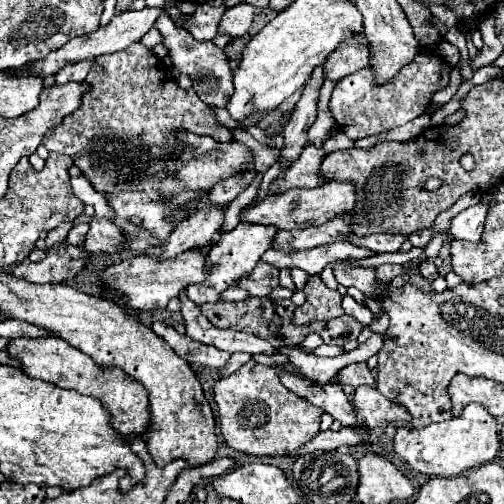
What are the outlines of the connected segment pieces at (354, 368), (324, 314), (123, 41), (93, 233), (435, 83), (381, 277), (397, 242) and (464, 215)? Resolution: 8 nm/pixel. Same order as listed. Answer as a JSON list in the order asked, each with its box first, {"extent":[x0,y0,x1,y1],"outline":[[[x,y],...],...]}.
[{"extent":[337,362,375,386],"outline":[[[355,362],[355,364],[347,364],[345,368],[341,368],[337,372],[337,382],[339,384],[351,384],[351,386],[361,386],[361,384],[369,384],[375,386],[375,378],[367,366],[367,362]]]},{"extent":[293,276,345,324],"outline":[[[309,276],[303,292],[305,304],[295,308],[293,322],[309,324],[313,320],[329,321],[345,313],[341,306],[340,293],[327,288],[319,276]]]},{"extent":[27,8,163,76],"outline":[[[143,8],[143,10],[127,10],[119,16],[113,16],[113,20],[107,24],[107,26],[101,26],[99,30],[95,30],[93,34],[89,36],[77,36],[77,40],[69,40],[69,44],[65,44],[63,48],[55,50],[55,52],[49,52],[47,58],[43,60],[35,60],[35,62],[29,62],[27,66],[37,72],[39,76],[49,76],[53,72],[57,72],[59,68],[63,68],[63,64],[67,62],[77,62],[77,60],[83,60],[83,58],[95,58],[95,56],[101,56],[101,54],[113,54],[113,52],[119,52],[119,50],[125,50],[129,44],[133,42],[139,42],[141,36],[153,28],[157,16],[161,14],[163,10],[161,8]]]},{"extent":[83,216,125,252],"outline":[[[93,216],[91,222],[89,222],[89,232],[85,234],[85,242],[83,242],[83,248],[87,252],[117,252],[121,250],[125,238],[121,234],[121,230],[109,222],[107,218],[99,218],[99,216]]]},{"extent":[329,54,449,138],"outline":[[[417,54],[401,72],[389,80],[389,84],[375,84],[373,82],[373,68],[365,66],[351,76],[345,76],[337,82],[329,108],[333,112],[333,118],[337,120],[339,128],[351,138],[363,138],[371,134],[379,134],[389,128],[397,128],[417,116],[421,116],[431,102],[433,94],[449,84],[449,72],[447,62],[443,62],[435,54]]]},{"extent":[376,264,402,285],"outline":[[[382,264],[376,267],[376,276],[379,285],[390,283],[395,277],[399,276],[402,271],[400,264]]]},{"extent":[345,234,407,252],"outline":[[[347,234],[345,240],[373,252],[397,252],[401,244],[407,240],[407,236],[405,234],[371,234],[371,236]]]},{"extent":[449,204,487,242],"outline":[[[481,204],[459,212],[451,220],[451,230],[449,230],[451,238],[453,240],[479,242],[481,232],[483,232],[483,224],[485,224],[485,214],[487,214],[487,206],[481,206]]]}]

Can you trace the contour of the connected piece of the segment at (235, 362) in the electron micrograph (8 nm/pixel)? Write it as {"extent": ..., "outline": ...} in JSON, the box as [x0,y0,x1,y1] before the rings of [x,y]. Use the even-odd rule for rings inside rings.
{"extent":[221,354,251,376],"outline":[[[231,354],[231,358],[229,358],[229,364],[225,366],[225,368],[221,368],[221,374],[225,376],[225,374],[231,374],[231,372],[235,372],[237,368],[241,368],[247,360],[251,358],[251,354]]]}

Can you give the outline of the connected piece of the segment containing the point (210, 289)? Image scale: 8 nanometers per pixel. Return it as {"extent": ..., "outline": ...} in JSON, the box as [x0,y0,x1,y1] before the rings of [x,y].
{"extent":[185,222,277,304],"outline":[[[239,222],[231,232],[225,232],[221,236],[221,240],[209,250],[209,266],[211,266],[211,274],[205,282],[201,284],[195,284],[195,286],[189,286],[185,292],[187,292],[187,298],[195,304],[205,304],[205,302],[217,302],[219,300],[219,294],[233,286],[235,280],[239,278],[233,278],[233,272],[251,272],[257,264],[257,260],[261,258],[261,254],[269,248],[273,236],[277,234],[277,228],[275,226],[263,226],[263,224],[245,224],[245,222]]]}

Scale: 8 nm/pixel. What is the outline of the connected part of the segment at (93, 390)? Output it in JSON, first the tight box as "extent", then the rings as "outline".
{"extent":[7,336,149,434],"outline":[[[45,336],[45,338],[11,338],[7,344],[7,354],[21,364],[21,370],[29,378],[53,382],[59,388],[71,388],[77,390],[79,394],[93,396],[101,402],[101,406],[111,414],[111,426],[119,434],[143,434],[147,428],[149,420],[149,400],[147,400],[147,390],[125,376],[121,370],[111,368],[97,368],[93,360],[85,354],[81,354],[77,348],[67,344],[65,340],[57,336]]]}

